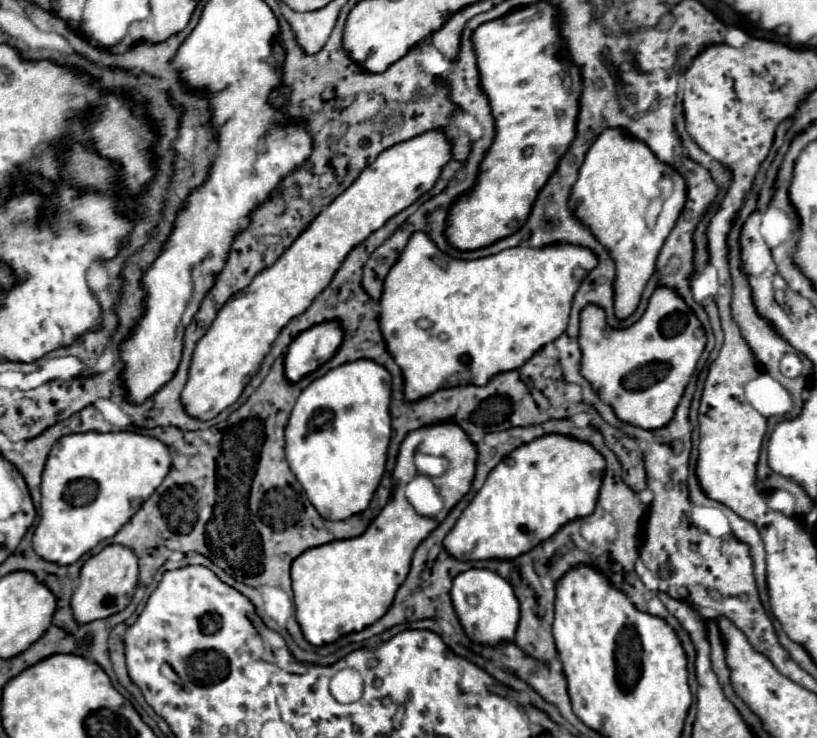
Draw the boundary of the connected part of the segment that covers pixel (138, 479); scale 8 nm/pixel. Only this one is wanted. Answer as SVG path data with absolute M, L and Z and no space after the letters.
M85 432L59 438L47 458L41 482L41 518L33 532L33 550L55 564L73 564L101 540L111 538L155 492L171 468L169 450L163 442L135 432Z

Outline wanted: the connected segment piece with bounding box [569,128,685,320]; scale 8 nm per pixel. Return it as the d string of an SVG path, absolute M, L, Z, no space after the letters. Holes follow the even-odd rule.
M609 128L587 150L585 162L579 168L579 178L571 188L569 208L575 214L575 218L583 226L587 226L593 232L593 236L607 248L609 256L615 262L613 294L615 316L619 320L629 318L637 310L641 292L655 270L657 254L665 238L673 230L683 206L685 180L673 170L671 174L669 170L661 170L661 160L643 142L625 136L617 128ZM665 176L673 182L670 189L661 181ZM659 194L663 194L665 200L657 222L650 225L653 222L647 222L647 206Z

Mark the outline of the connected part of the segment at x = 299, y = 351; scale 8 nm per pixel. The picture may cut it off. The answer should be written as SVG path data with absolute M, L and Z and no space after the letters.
M323 322L301 332L287 348L285 354L285 378L299 382L299 378L325 364L341 346L341 326L337 322Z

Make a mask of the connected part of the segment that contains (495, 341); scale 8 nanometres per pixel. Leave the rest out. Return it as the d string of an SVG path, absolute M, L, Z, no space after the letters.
M415 232L389 270L379 298L381 334L403 372L405 400L417 402L453 384L485 386L493 376L521 368L535 352L565 332L573 296L593 266L597 266L595 254L565 244L541 250L517 246L477 260L455 260L437 250L427 234Z

